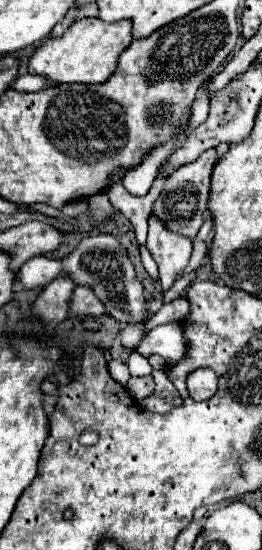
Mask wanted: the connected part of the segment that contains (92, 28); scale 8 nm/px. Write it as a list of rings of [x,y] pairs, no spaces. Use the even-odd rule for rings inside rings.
[[[97,17],[79,19],[61,37],[45,39],[29,59],[29,73],[47,77],[51,83],[103,83],[115,69],[119,55],[131,45],[131,21],[107,23]]]

